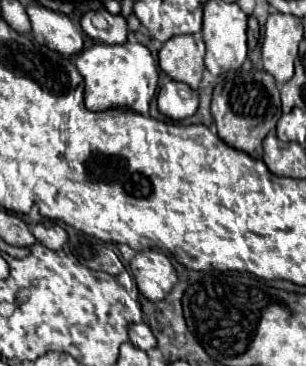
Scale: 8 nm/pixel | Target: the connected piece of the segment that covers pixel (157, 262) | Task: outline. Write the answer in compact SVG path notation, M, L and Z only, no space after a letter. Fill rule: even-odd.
M148 249L136 253L130 261L130 269L140 293L152 303L162 301L176 283L176 271L162 251Z

